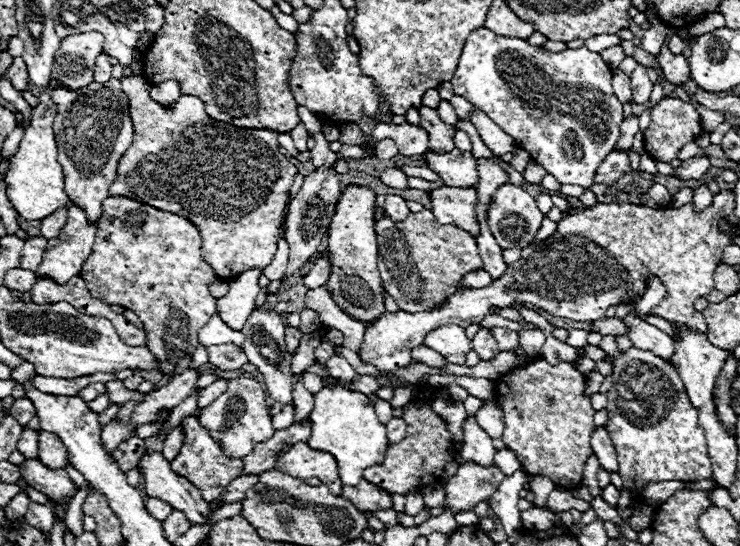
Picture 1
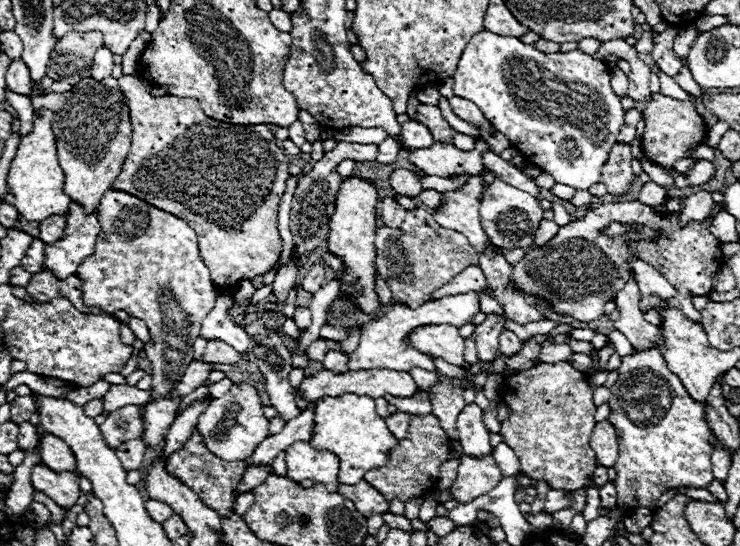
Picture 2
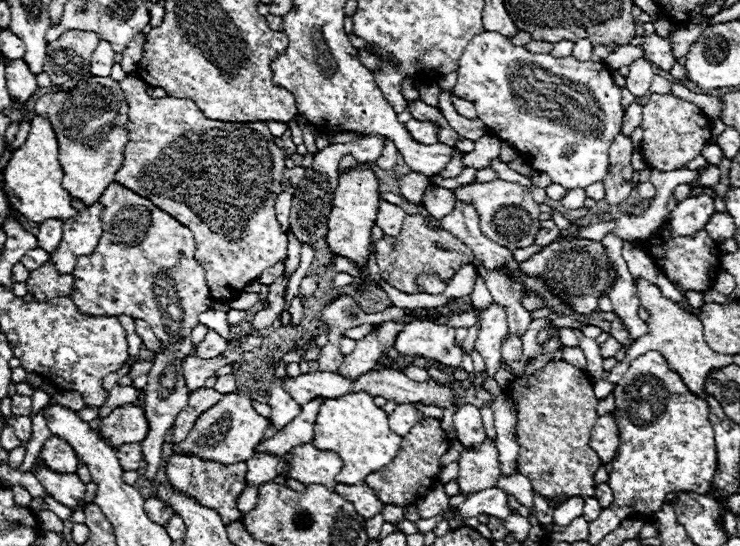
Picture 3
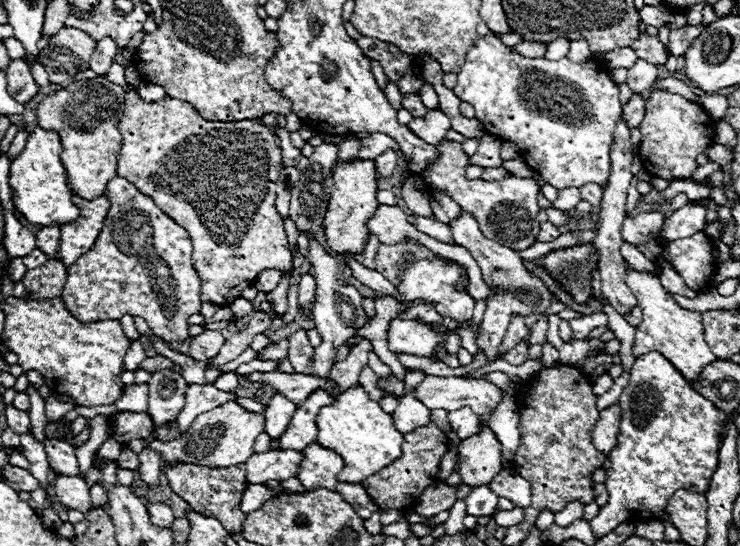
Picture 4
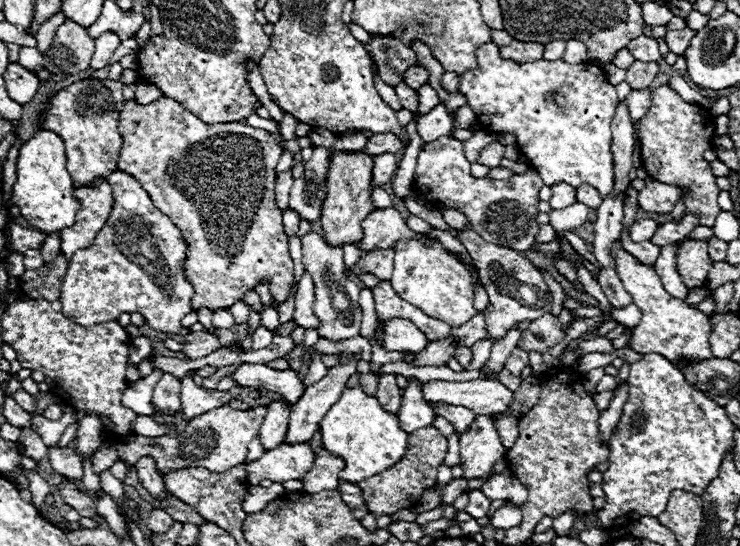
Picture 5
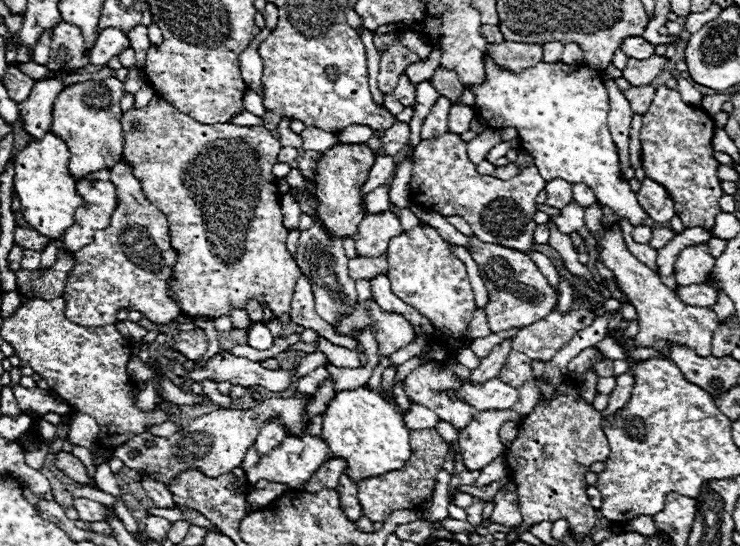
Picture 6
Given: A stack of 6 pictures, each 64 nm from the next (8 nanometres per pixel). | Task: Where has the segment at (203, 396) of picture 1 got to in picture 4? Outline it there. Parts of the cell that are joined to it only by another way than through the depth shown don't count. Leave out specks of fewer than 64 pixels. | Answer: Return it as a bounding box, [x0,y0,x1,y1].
[214,374,238,390]

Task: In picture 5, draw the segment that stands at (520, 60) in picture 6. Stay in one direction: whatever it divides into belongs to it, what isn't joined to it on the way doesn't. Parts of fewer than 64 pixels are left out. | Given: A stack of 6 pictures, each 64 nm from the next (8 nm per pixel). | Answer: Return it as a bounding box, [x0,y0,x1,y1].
[500,40,544,62]

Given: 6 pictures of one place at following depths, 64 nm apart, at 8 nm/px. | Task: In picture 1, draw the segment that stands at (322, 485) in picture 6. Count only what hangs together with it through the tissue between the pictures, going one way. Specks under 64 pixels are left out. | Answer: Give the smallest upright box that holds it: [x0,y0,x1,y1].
[276,442,342,496]

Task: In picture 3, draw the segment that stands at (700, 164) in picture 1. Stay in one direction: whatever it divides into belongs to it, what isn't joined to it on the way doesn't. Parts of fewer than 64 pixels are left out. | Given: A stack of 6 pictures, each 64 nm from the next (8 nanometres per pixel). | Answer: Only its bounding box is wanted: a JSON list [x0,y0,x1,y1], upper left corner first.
[694,166,720,186]

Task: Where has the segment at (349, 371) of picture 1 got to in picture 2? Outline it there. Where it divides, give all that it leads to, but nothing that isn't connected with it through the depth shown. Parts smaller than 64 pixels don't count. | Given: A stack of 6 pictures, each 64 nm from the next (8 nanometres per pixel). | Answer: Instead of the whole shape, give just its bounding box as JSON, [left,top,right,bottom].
[322,350,348,374]

